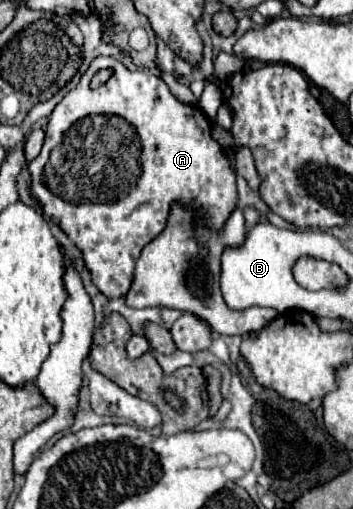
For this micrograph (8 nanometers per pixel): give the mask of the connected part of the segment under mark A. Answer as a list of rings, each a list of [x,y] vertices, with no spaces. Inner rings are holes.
[[[97,57],[79,85],[53,109],[45,131],[45,145],[29,163],[29,173],[35,205],[79,247],[93,283],[109,299],[123,297],[129,285],[133,285],[133,265],[141,249],[165,229],[173,201],[177,205],[189,205],[197,213],[197,225],[213,225],[213,229],[221,229],[229,213],[237,209],[235,173],[221,145],[211,137],[209,117],[199,107],[181,103],[161,77],[145,71],[129,71],[113,57]],[[101,69],[113,69],[113,75],[107,83],[91,89],[89,83]],[[207,197],[209,207],[195,207]]]

